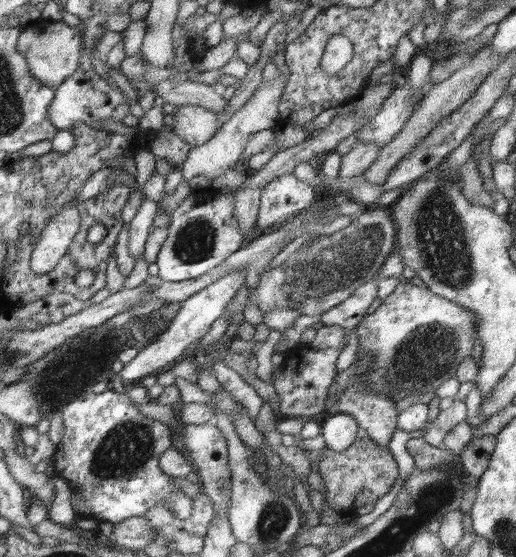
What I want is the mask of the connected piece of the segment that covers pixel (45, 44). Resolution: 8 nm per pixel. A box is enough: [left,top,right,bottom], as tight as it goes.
[17,21,83,88]

